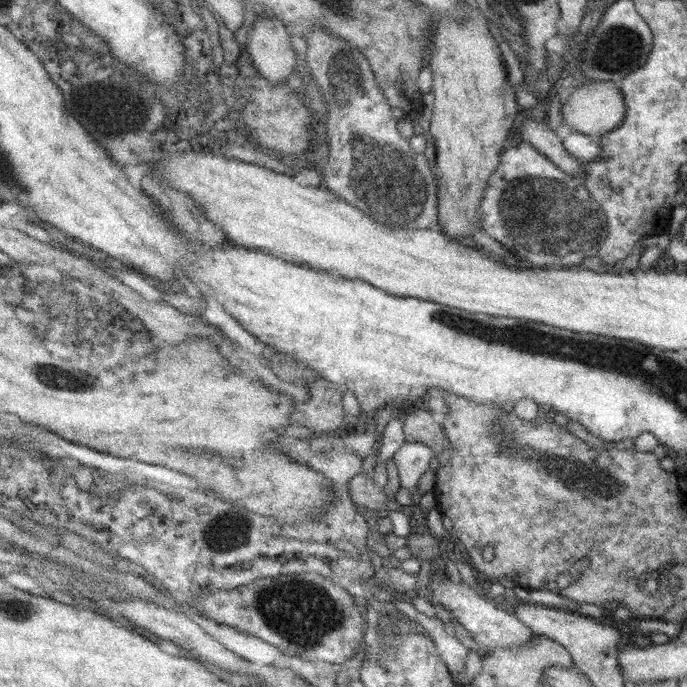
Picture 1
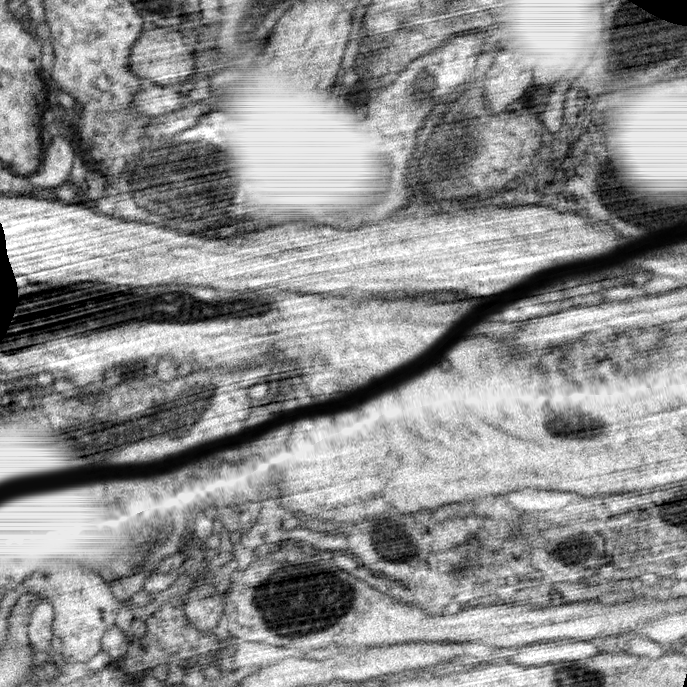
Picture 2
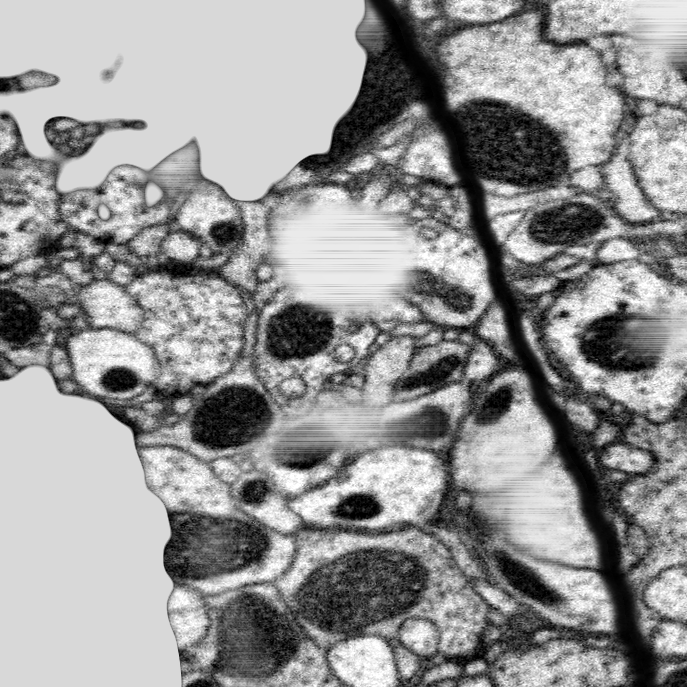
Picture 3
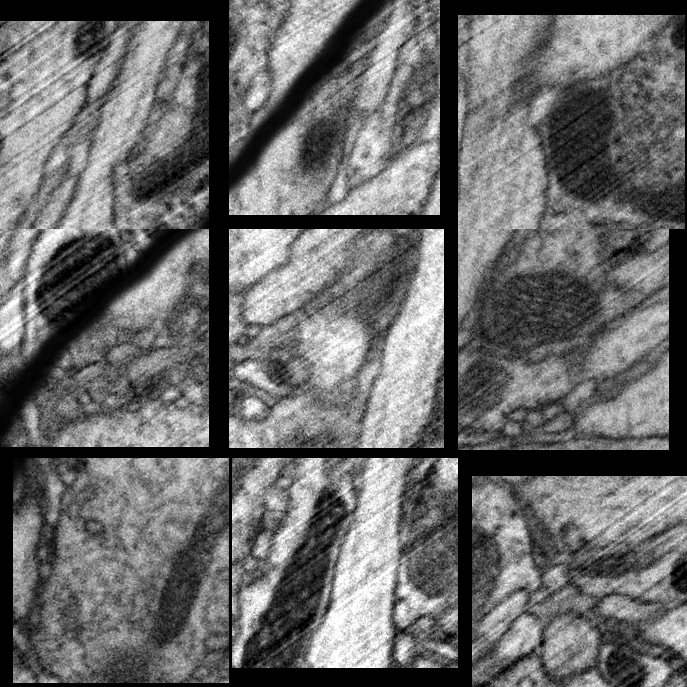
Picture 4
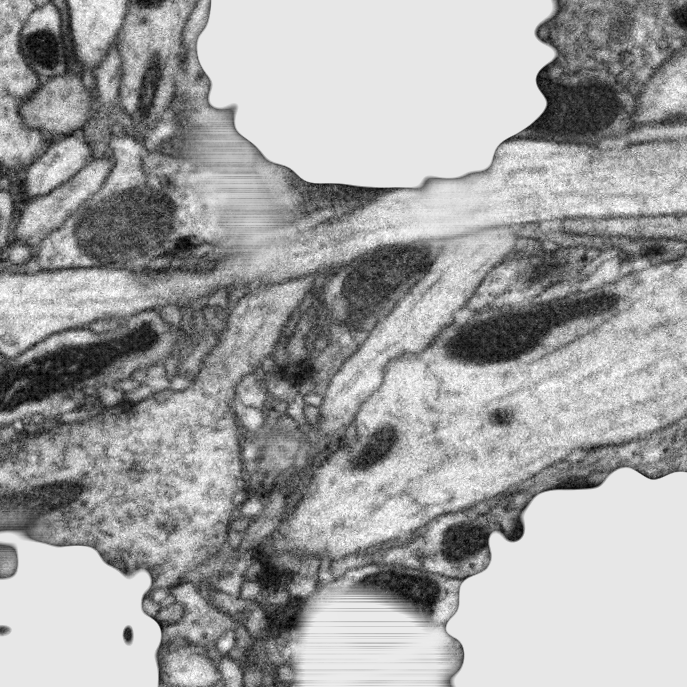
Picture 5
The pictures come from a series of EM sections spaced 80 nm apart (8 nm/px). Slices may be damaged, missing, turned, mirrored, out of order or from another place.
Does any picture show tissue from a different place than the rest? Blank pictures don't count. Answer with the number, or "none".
3

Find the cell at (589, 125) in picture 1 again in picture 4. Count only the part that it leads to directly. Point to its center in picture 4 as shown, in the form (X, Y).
(571, 642)

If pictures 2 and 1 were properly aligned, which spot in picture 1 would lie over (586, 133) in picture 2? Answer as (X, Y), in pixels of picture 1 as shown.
(182, 66)

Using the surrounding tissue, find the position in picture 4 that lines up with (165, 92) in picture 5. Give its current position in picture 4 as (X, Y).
(589, 552)

